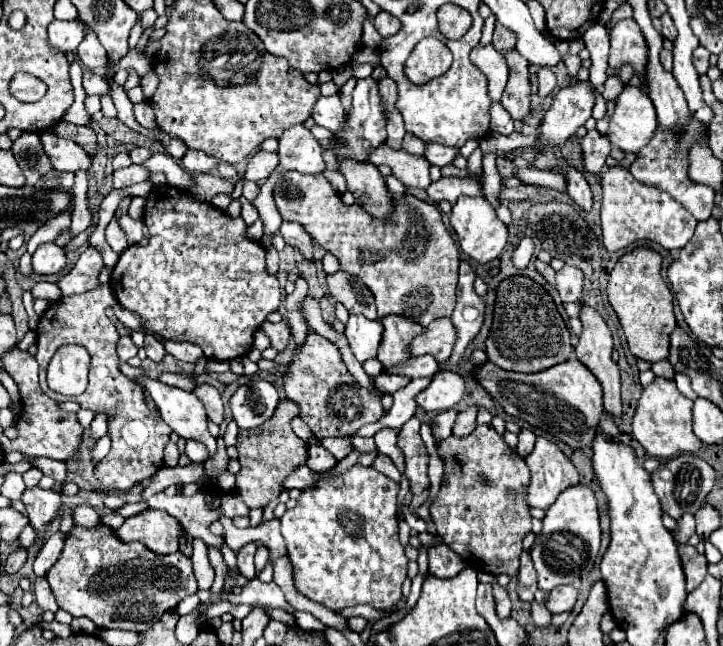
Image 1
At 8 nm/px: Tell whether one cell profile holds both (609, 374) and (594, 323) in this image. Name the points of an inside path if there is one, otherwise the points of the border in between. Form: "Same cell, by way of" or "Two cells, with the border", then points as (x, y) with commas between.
Same cell, by way of (601, 349)

